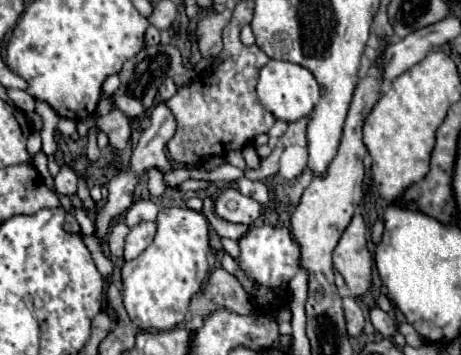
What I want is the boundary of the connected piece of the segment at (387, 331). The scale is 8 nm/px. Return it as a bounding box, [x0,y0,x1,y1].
[370,307,394,337]

